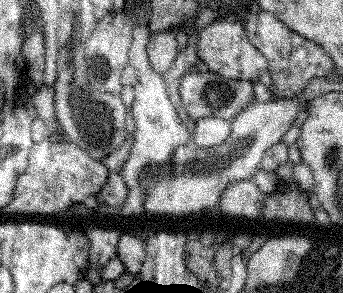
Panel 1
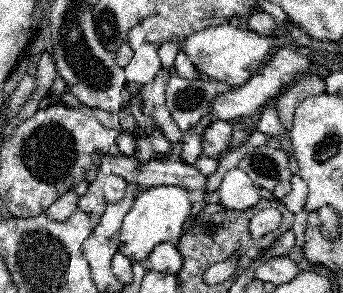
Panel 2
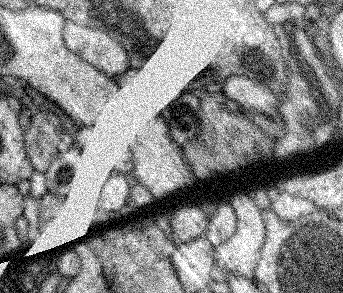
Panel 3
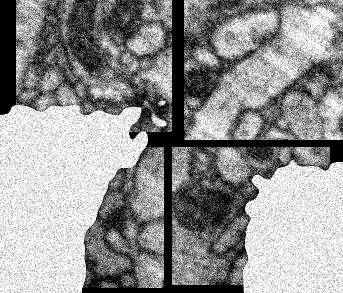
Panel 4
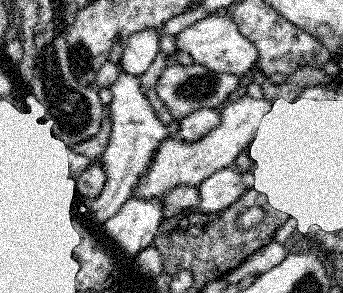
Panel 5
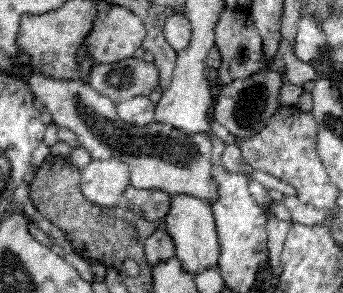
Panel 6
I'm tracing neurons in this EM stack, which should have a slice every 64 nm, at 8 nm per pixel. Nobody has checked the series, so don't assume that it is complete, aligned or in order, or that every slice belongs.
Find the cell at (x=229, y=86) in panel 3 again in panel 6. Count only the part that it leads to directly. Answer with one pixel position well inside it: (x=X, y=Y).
(x=178, y=31)

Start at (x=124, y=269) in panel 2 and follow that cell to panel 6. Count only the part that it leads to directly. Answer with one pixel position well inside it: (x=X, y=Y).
(x=210, y=284)

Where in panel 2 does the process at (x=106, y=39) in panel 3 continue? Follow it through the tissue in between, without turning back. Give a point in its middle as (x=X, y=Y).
(x=222, y=52)

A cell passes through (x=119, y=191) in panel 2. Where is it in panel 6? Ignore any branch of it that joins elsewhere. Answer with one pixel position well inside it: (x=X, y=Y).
(x=233, y=159)

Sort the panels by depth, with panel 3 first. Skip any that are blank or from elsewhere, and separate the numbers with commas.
3, 4, 2, 5, 1, 6

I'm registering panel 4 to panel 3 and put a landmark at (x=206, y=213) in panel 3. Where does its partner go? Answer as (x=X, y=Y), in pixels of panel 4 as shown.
(x=132, y=231)

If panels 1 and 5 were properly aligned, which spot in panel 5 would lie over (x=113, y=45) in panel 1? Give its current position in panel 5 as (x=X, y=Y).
(x=94, y=39)

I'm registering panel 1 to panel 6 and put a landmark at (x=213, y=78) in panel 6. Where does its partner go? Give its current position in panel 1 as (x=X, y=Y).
(x=130, y=93)

